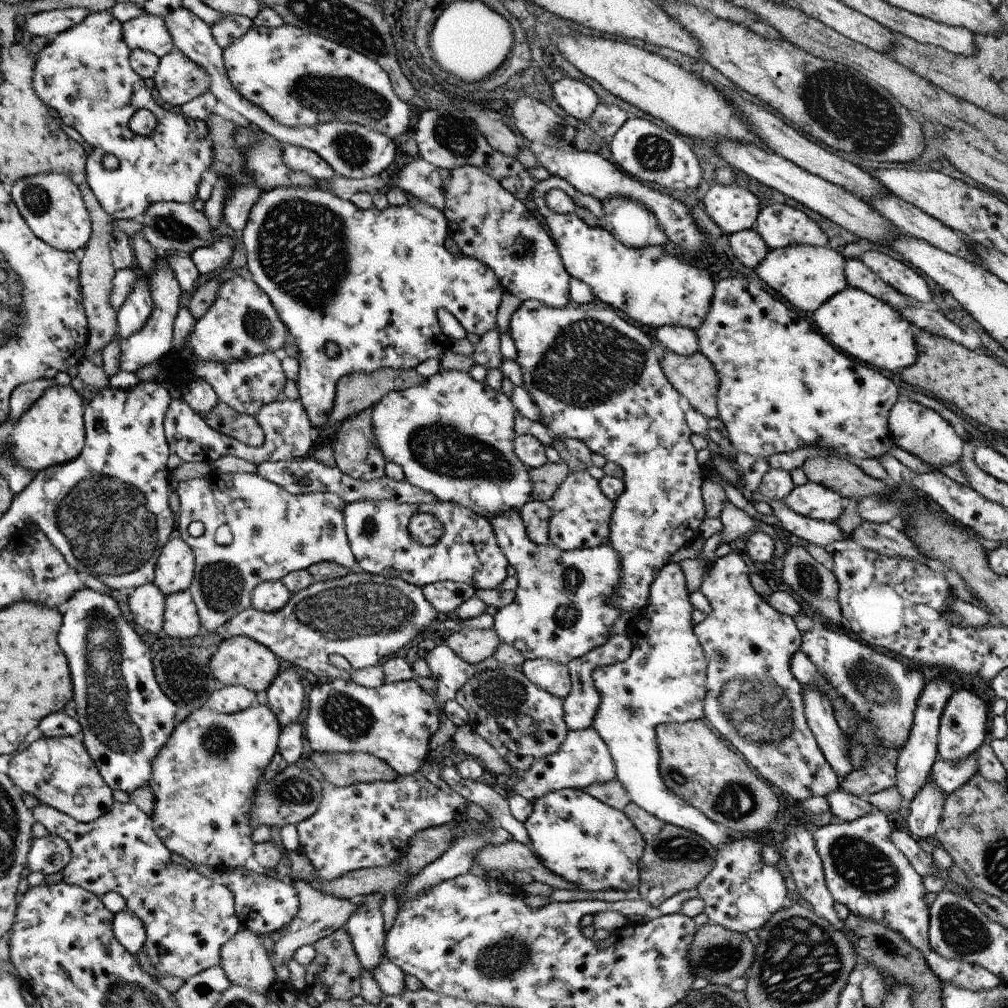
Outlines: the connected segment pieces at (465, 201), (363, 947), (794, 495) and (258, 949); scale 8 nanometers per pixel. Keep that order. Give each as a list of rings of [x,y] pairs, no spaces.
[[[464,165],[450,171],[450,178],[445,182],[446,206],[444,214],[449,222],[448,235],[450,236],[464,256],[476,258],[486,264],[498,278],[498,282],[506,292],[518,297],[522,302],[536,300],[552,306],[562,308],[570,302],[568,274],[556,243],[546,232],[540,220],[534,216],[524,202],[514,198],[502,185],[489,174],[482,172],[475,166]]]
[[[370,894],[370,896],[356,897],[358,904],[354,916],[350,918],[344,928],[352,938],[358,960],[364,970],[372,972],[386,960],[386,935],[384,917],[380,911],[384,895]]]
[[[810,481],[794,487],[782,502],[796,514],[831,523],[838,520],[846,506],[838,492]]]
[[[241,928],[234,934],[234,938],[230,938],[221,949],[220,968],[226,973],[230,984],[244,986],[244,988],[250,988],[254,992],[266,993],[270,990],[270,986],[278,982],[262,937],[254,934],[254,931],[246,930],[246,928]]]

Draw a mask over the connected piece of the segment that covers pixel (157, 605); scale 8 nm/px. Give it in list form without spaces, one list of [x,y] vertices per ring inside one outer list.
[[[152,582],[139,586],[128,596],[128,606],[133,620],[147,632],[160,632],[163,628],[165,596]]]

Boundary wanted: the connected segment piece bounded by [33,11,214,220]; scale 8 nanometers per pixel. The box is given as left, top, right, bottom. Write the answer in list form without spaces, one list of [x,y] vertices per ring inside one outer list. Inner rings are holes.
[[[110,11],[90,13],[86,16],[86,18],[84,18],[84,20],[82,20],[82,24],[78,24],[78,26],[74,26],[74,28],[66,30],[65,33],[58,34],[57,37],[53,37],[52,40],[50,40],[49,43],[42,49],[42,51],[39,52],[38,62],[36,68],[34,68],[33,84],[34,90],[36,90],[38,95],[42,98],[42,102],[45,102],[46,106],[54,108],[55,112],[59,114],[59,117],[62,118],[63,123],[75,128],[76,132],[79,132],[84,140],[92,146],[92,151],[88,154],[88,161],[86,162],[86,180],[89,183],[89,187],[93,190],[93,193],[97,195],[98,202],[101,203],[102,208],[104,208],[104,210],[106,210],[106,212],[110,214],[111,218],[114,218],[114,220],[120,220],[121,218],[132,220],[132,218],[138,217],[140,214],[144,214],[144,212],[146,212],[146,208],[149,208],[156,202],[174,201],[177,203],[193,205],[197,196],[199,183],[206,176],[211,177],[209,175],[213,165],[214,140],[210,138],[210,130],[209,127],[206,126],[206,122],[201,120],[192,120],[192,118],[184,116],[182,112],[179,114],[173,113],[170,110],[164,109],[154,101],[152,94],[150,94],[151,90],[144,84],[144,79],[133,69],[132,49],[125,42],[124,27],[118,19],[113,17]],[[140,109],[150,110],[150,112],[156,116],[156,120],[158,120],[158,124],[150,136],[136,134],[136,132],[130,128],[130,119]],[[106,154],[108,154],[108,156],[116,156],[116,158],[118,158],[119,166],[116,170],[106,170],[106,168],[102,166],[102,158],[104,158]]]

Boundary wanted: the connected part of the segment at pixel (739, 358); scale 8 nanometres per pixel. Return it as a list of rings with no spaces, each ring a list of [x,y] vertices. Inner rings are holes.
[[[746,278],[718,280],[714,285],[714,296],[712,296],[708,314],[706,314],[704,322],[700,324],[700,328],[695,332],[698,336],[698,346],[700,346],[701,353],[714,364],[718,374],[717,416],[726,426],[729,441],[736,453],[761,456],[767,459],[775,454],[794,452],[798,448],[808,448],[810,446],[810,448],[822,448],[830,454],[834,450],[836,457],[840,456],[840,458],[852,463],[864,460],[864,458],[878,459],[878,456],[882,456],[882,454],[889,454],[894,442],[891,440],[891,434],[889,433],[888,416],[890,409],[898,401],[899,392],[896,384],[890,378],[878,372],[878,369],[874,370],[873,367],[868,367],[865,363],[862,364],[862,362],[836,349],[820,331],[812,327],[806,320],[802,320],[802,317],[798,315],[794,308],[785,304],[783,300],[773,298],[757,282],[750,282]]]

